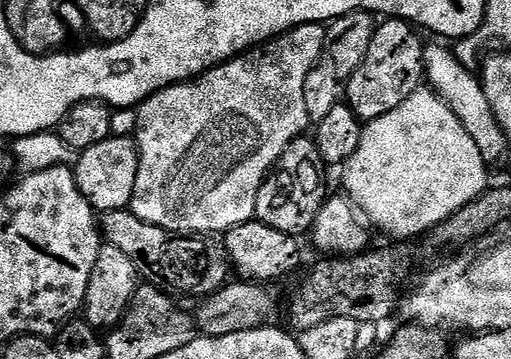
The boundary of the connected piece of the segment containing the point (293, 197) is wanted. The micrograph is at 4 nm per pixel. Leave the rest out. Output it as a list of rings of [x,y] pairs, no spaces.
[[[315,139],[292,140],[290,146],[286,146],[284,153],[276,159],[275,166],[270,169],[258,190],[255,219],[283,232],[307,233],[326,199],[324,171],[326,165]]]

